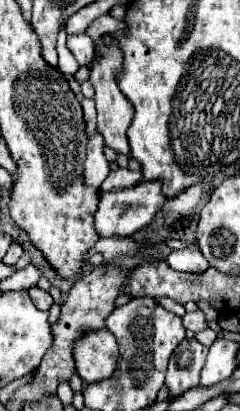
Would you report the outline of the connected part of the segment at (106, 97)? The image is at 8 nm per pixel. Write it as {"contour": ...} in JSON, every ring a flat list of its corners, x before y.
{"contour":[[103,38,99,40,99,48,101,48,101,58,97,64,93,64,91,68,91,82,95,86,95,104,97,104,97,130,103,134,105,144,115,150,117,154,125,154,129,156,129,142,127,142,127,128,133,116,133,108,129,106,129,102,125,102,125,96,121,94,121,90,117,88,117,72,121,70,121,50,117,48,117,44,113,42,111,46,103,44]]}

